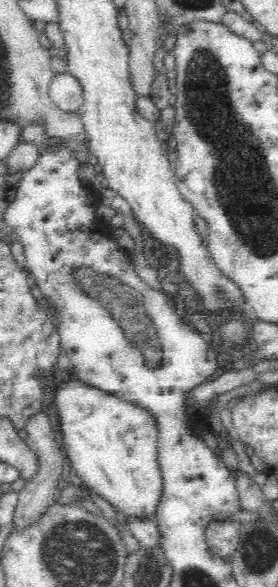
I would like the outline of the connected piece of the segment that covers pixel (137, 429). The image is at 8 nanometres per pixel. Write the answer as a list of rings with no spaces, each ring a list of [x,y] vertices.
[[[77,380],[61,383],[53,404],[65,452],[83,485],[111,504],[123,518],[155,519],[164,494],[164,479],[158,464],[154,418],[140,406]]]

